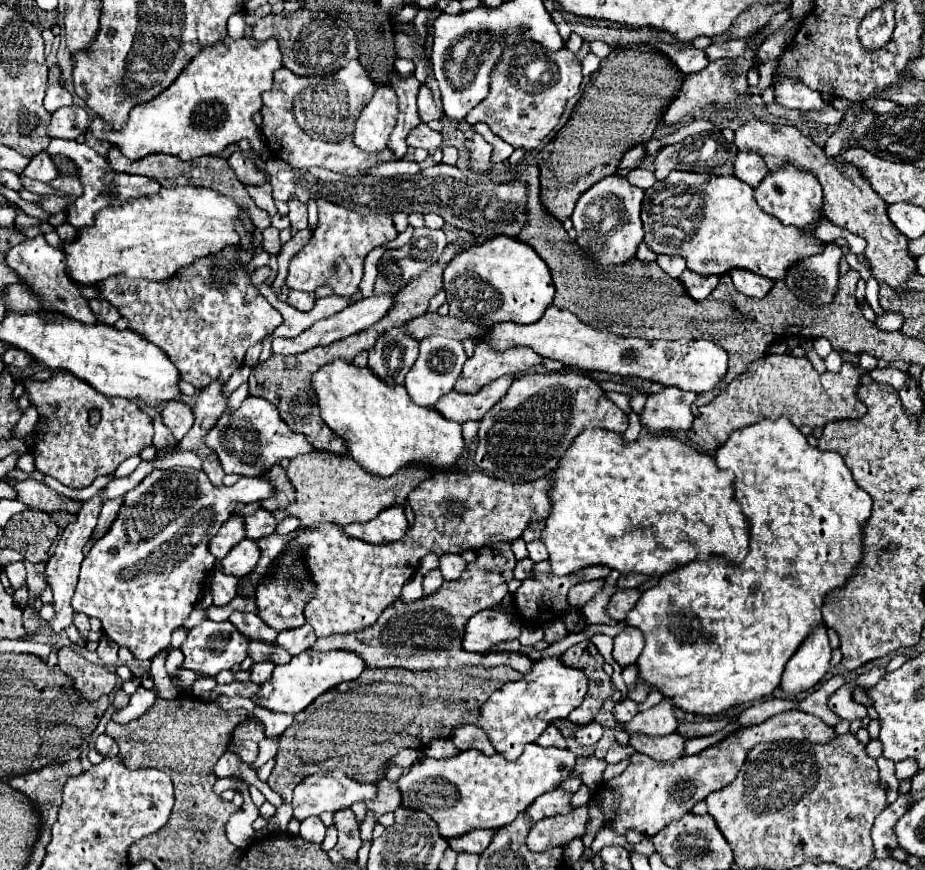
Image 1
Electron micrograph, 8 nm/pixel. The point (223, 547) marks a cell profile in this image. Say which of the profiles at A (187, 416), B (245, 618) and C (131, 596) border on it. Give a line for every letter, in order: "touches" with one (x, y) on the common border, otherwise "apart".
A: apart
B: apart
C: touches (210, 551)

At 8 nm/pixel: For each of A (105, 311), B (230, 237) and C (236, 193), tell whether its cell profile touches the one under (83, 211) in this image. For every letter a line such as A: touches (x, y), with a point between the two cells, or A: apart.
A: apart
B: touches (117, 206)
C: touches (133, 173)

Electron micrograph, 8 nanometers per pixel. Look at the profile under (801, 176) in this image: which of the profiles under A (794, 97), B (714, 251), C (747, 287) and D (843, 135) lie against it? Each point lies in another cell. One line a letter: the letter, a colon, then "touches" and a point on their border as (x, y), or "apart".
A: apart
B: touches (778, 218)
C: apart
D: apart

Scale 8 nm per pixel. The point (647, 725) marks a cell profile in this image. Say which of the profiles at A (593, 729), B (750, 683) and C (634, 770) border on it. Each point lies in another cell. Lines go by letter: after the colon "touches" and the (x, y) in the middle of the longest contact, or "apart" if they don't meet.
A: apart
B: touches (672, 701)
C: apart

